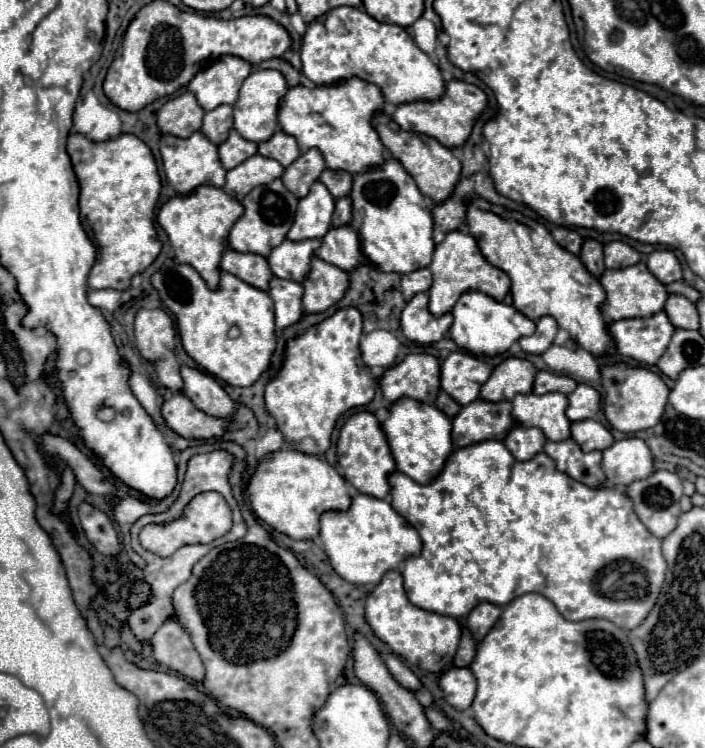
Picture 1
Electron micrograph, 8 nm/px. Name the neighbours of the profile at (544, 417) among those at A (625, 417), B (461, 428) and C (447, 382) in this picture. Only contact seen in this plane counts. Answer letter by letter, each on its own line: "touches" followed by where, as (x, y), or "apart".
A: apart
B: touches (512, 415)
C: apart

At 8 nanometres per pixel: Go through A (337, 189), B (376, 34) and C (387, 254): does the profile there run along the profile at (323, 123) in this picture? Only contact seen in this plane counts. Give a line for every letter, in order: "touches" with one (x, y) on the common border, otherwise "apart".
A: touches (340, 170)
B: touches (358, 78)
C: touches (374, 169)

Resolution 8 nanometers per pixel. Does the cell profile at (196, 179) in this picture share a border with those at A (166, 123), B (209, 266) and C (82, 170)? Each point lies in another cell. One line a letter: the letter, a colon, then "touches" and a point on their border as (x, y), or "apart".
A: touches (181, 136)
B: touches (199, 186)
C: touches (161, 173)

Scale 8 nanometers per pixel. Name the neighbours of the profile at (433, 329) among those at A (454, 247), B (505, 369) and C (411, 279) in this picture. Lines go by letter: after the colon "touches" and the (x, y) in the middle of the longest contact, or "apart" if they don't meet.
A: touches (430, 311)
B: apart
C: touches (416, 294)

